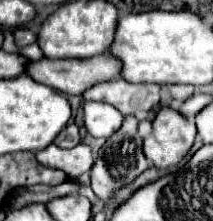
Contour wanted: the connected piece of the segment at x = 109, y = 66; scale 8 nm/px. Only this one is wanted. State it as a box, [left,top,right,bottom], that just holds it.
[26,54,120,94]

